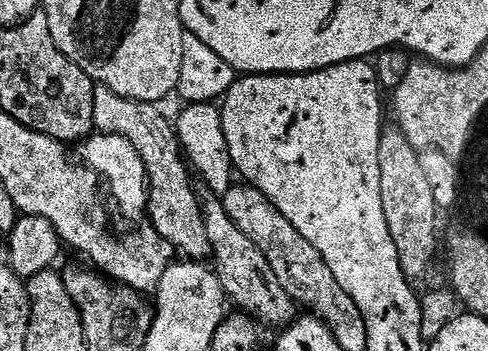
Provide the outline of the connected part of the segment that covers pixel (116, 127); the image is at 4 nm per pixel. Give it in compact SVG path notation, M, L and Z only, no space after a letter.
M96 86L94 92L94 124L96 130L102 134L117 134L130 142L138 152L142 164L148 173L148 208L146 218L152 221L151 229L159 238L170 240L172 247L185 259L204 260L210 254L210 240L206 240L206 226L204 213L200 208L201 199L196 198L192 188L190 168L180 149L180 139L176 137L176 127L160 111L159 105L150 102L130 100L126 96L118 96L118 92L110 92L110 88Z

